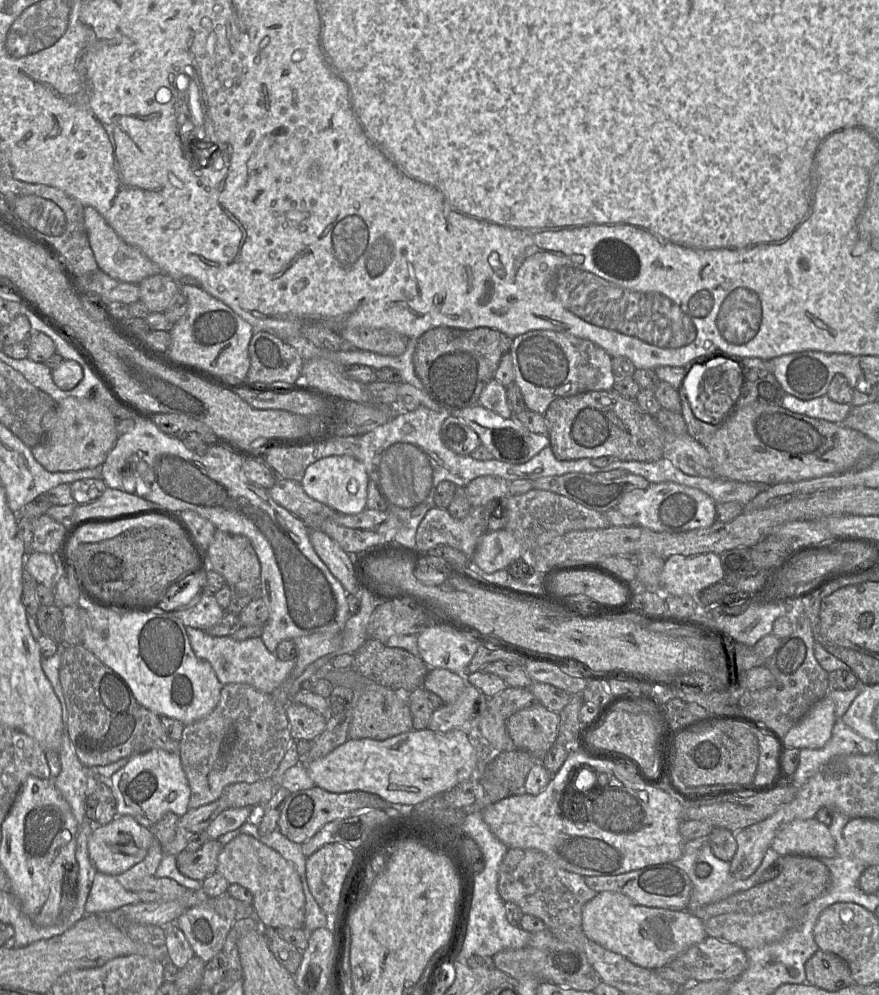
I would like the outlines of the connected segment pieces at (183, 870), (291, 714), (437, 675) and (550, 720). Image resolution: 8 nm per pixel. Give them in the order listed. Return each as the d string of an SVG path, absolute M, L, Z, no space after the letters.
M208 840L194 852L182 851L176 856L177 868L182 875L203 882L216 872L222 848L217 840Z
M288 704L286 714L293 740L313 741L325 730L327 717L303 704Z
M430 668L422 687L438 695L445 704L453 703L466 687L462 675L442 668Z
M537 703L506 719L506 729L515 749L542 757L556 742L559 713Z

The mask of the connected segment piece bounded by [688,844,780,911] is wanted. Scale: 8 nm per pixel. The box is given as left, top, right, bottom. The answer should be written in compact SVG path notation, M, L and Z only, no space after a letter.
M703 844L698 850L697 863L707 863L711 866L711 874L705 878L693 877L689 875L693 890L688 904L689 911L695 911L702 905L713 903L724 899L731 894L748 890L756 885L763 872L771 866L778 858L779 854L769 848L757 870L747 879L733 881L730 875L731 862L723 861L716 857L710 844Z

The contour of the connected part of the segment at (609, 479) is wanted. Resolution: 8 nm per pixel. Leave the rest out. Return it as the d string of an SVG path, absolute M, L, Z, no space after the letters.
M622 469L592 474L571 472L559 476L547 476L533 480L534 489L560 494L586 508L601 513L616 508L617 504L626 493L635 489L646 489L650 484L651 483L644 477Z

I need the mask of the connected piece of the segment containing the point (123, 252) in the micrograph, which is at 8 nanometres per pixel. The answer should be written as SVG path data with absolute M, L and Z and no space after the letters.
M91 206L84 207L84 222L89 245L98 267L110 277L122 282L139 284L149 276L164 273L141 250L122 240L95 208Z

